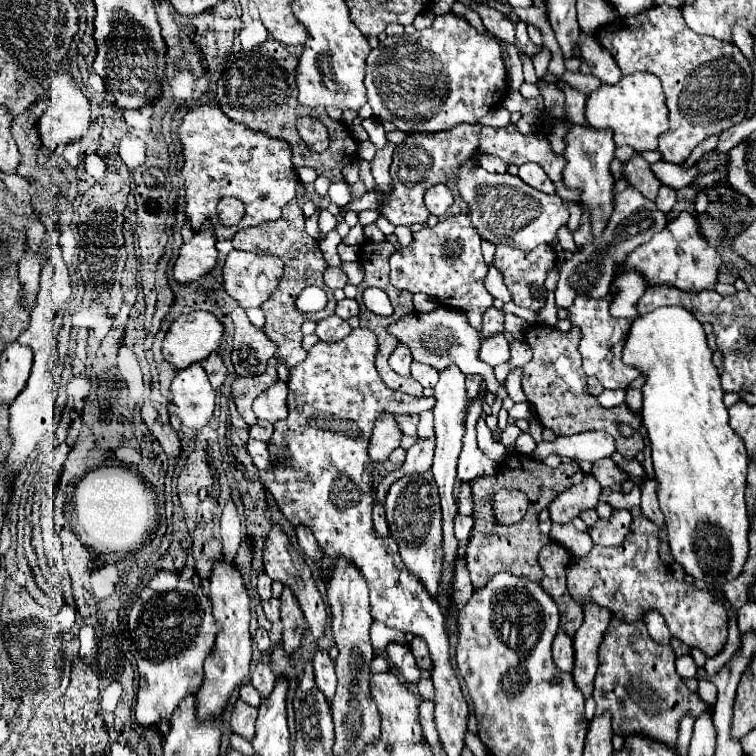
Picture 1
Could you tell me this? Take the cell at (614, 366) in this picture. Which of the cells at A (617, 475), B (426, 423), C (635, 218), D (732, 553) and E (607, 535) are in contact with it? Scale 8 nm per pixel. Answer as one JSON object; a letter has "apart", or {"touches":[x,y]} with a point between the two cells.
{"A":"apart","B":"apart","C":{"touches":[588,296]},"D":{"touches":[627,334]},"E":"apart"}

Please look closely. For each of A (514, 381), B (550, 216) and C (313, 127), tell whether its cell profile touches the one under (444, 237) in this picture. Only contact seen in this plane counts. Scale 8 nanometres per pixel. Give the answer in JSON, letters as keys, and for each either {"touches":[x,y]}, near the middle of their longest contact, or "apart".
{"A":"apart","B":{"touches":[473,228]},"C":"apart"}

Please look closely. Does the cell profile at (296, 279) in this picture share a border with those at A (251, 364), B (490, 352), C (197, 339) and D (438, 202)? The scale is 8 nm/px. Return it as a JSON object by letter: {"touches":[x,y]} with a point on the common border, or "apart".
{"A":{"touches":[270,341]},"B":"apart","C":"apart","D":"apart"}

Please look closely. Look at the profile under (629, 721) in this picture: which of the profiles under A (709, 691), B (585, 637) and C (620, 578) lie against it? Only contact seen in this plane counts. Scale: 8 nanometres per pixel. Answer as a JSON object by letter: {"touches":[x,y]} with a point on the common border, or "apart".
{"A":{"touches":[703,700]},"B":{"touches":[597,655]},"C":{"touches":[626,621]}}

